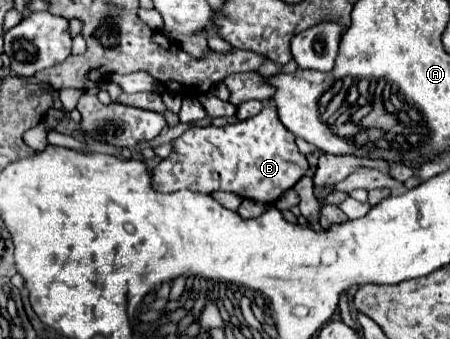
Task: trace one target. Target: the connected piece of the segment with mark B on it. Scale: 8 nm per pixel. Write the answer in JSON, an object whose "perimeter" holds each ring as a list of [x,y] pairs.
{"perimeter":[[[273,105],[259,115],[225,127],[193,127],[173,143],[173,153],[153,169],[153,187],[163,193],[189,189],[199,193],[231,191],[263,203],[277,201],[307,171],[307,159],[299,153],[295,137],[279,121]]]}

